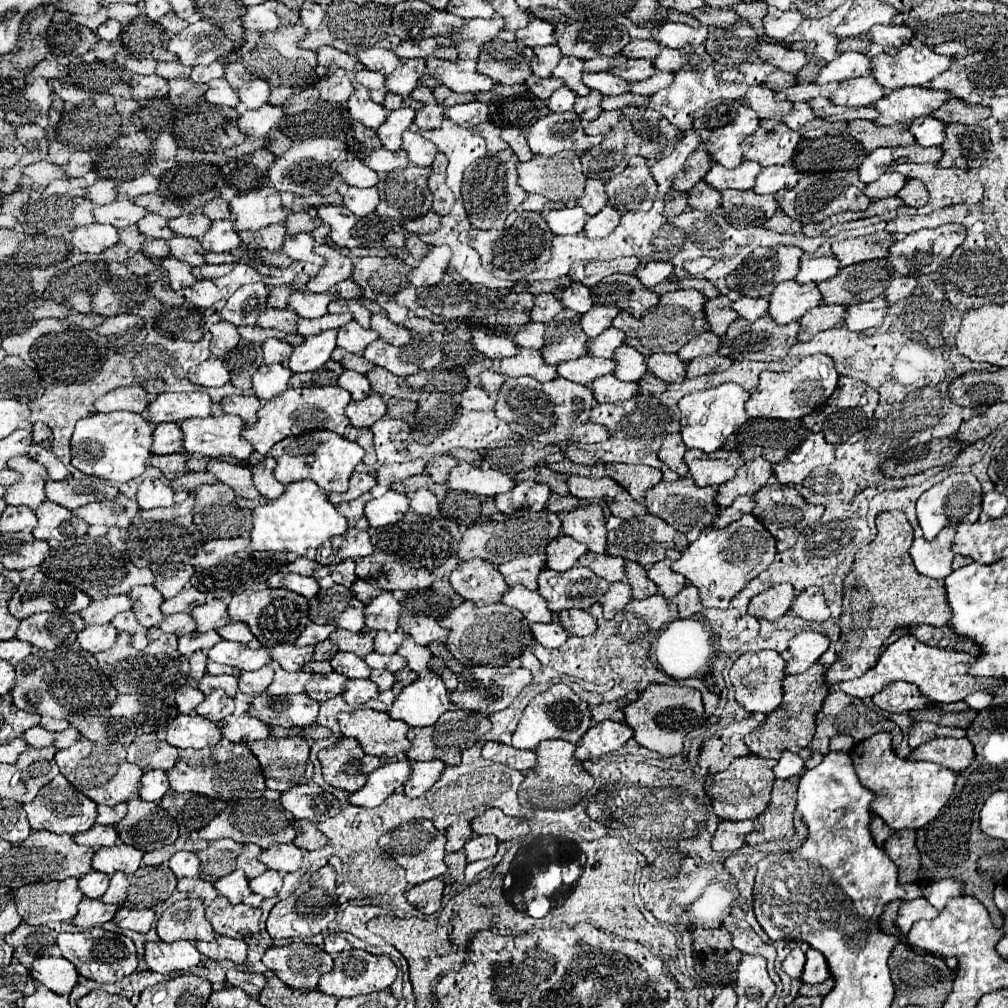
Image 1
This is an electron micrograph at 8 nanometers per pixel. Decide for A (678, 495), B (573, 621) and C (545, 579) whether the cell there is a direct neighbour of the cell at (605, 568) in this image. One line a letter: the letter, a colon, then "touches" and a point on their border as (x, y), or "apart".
A: apart
B: apart
C: touches (594, 572)

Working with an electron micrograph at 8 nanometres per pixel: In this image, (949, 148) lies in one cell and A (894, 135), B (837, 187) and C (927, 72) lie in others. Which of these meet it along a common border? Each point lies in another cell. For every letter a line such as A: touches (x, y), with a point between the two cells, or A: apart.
A: apart
B: apart
C: apart

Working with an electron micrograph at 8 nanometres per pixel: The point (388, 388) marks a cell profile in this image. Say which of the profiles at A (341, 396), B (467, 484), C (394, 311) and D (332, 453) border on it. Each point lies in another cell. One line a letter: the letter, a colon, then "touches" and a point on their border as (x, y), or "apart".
A: apart
B: apart
C: apart
D: apart

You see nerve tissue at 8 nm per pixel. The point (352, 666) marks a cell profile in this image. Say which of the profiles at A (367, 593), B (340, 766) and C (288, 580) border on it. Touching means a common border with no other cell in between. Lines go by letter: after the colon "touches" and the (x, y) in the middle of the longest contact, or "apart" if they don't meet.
A: apart
B: apart
C: apart

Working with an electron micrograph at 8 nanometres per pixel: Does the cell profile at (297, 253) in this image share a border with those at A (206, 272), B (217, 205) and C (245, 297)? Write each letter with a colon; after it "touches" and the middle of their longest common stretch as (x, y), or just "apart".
A: apart
B: apart
C: apart

